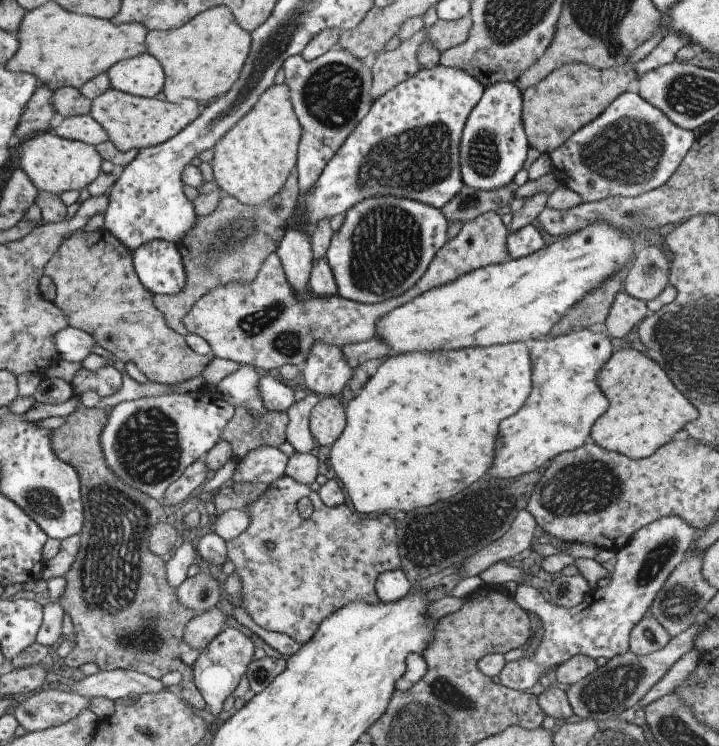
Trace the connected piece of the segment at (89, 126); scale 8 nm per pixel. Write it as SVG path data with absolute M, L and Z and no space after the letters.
M89 114L65 117L59 126L51 131L62 139L81 141L93 146L108 140L102 126L99 126Z

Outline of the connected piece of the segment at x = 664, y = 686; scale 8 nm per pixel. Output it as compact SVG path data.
M693 647L683 653L665 672L665 674L647 691L643 698L639 699L639 707L646 707L650 702L669 694L675 687L681 684L682 680L687 678L694 670L698 660L699 653Z

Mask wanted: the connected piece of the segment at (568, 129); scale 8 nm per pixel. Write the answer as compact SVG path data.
M569 63L551 71L535 86L522 92L522 125L528 146L540 154L559 148L576 130L591 122L620 94L633 89L636 74L633 64L596 69Z

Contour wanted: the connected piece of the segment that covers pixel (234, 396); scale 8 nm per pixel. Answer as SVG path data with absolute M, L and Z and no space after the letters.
M242 364L216 384L215 392L233 408L243 407L249 415L259 419L267 412L258 393L260 378L251 365Z

